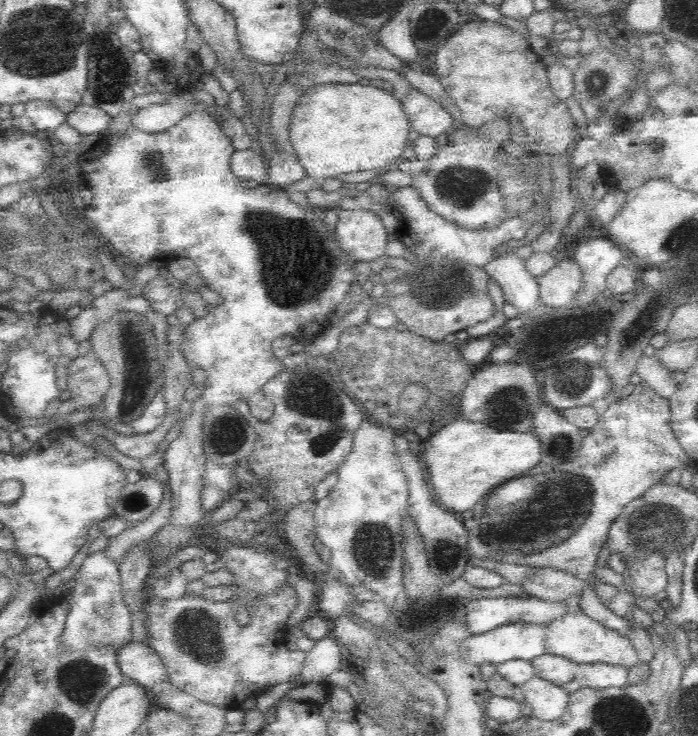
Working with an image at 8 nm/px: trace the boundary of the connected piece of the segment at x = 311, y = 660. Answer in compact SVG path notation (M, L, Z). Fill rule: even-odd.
M333 636L316 641L306 656L299 681L302 684L318 683L328 679L329 676L340 669L342 646Z

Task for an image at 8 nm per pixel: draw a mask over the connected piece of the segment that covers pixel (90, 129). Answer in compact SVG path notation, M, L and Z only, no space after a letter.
M78 104L74 110L66 113L66 123L78 130L81 135L106 134L111 116L97 106Z

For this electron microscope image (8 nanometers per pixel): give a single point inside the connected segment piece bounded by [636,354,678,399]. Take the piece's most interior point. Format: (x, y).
(658, 377)

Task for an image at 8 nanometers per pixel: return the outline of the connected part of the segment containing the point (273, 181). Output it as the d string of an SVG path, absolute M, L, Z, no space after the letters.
M286 149L271 156L267 184L286 189L304 177L306 177L306 171L292 149Z

